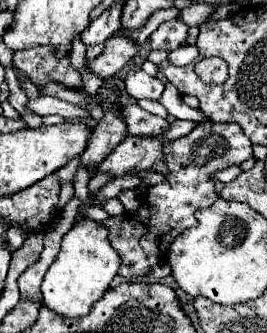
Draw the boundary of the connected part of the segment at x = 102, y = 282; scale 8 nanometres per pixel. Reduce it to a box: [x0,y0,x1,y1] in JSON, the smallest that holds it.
[41,219,121,317]

